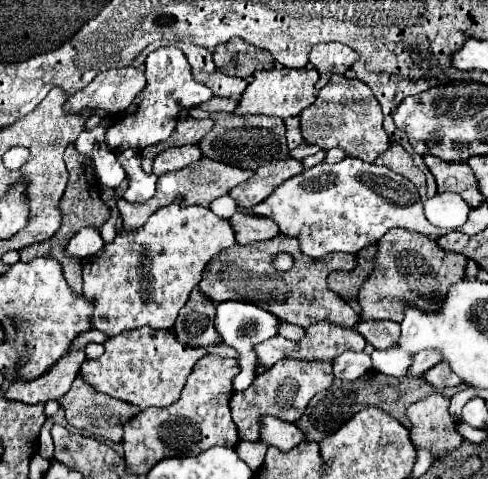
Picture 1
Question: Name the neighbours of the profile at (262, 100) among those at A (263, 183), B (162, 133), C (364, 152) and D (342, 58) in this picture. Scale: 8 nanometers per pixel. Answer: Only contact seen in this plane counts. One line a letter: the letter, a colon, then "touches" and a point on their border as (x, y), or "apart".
A: apart
B: apart
C: touches (310, 104)
D: touches (318, 76)

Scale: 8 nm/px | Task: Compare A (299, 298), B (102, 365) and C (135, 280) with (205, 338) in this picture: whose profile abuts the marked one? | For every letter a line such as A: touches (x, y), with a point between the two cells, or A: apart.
A: touches (205, 294)
B: touches (190, 346)
C: touches (182, 306)

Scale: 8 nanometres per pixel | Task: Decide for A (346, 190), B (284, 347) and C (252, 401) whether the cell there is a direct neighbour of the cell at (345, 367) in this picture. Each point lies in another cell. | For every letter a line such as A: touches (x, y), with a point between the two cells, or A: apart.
A: apart
B: apart
C: touches (332, 370)

